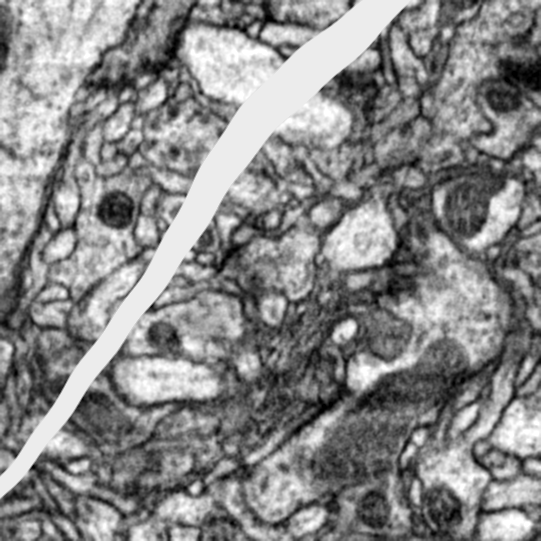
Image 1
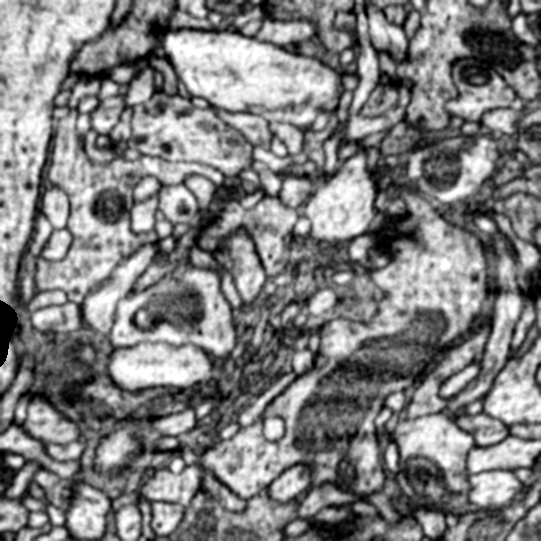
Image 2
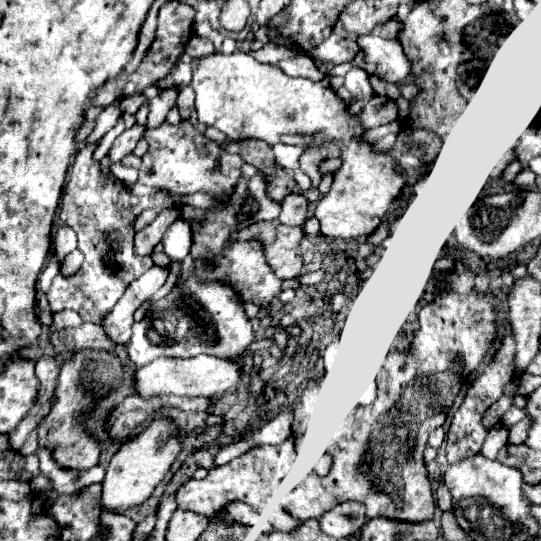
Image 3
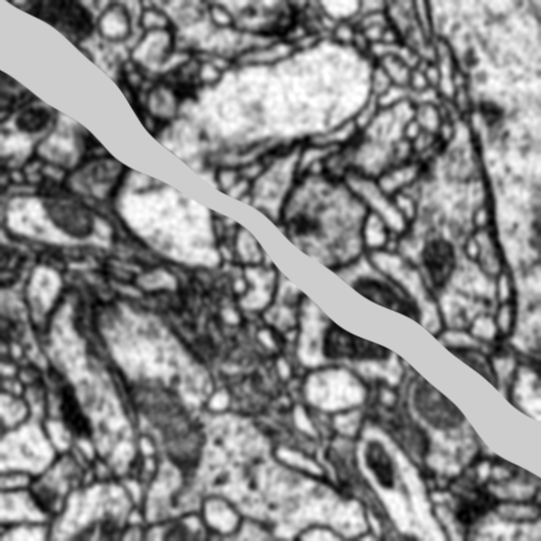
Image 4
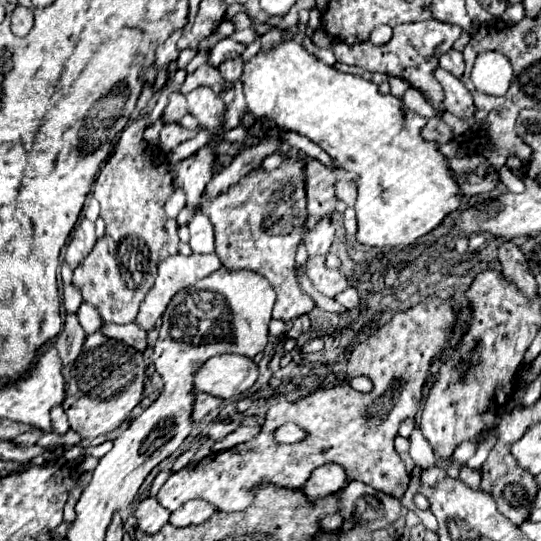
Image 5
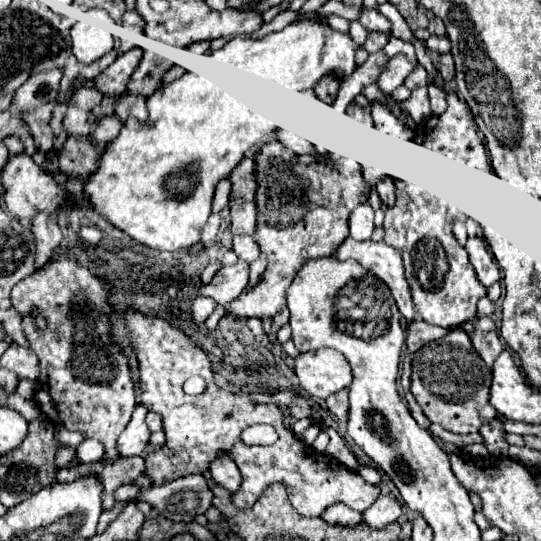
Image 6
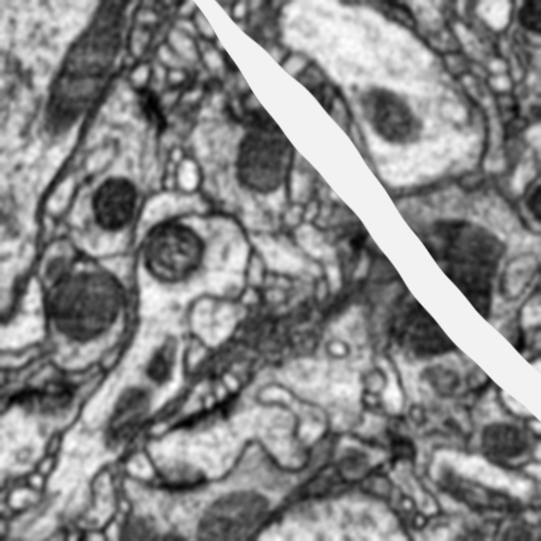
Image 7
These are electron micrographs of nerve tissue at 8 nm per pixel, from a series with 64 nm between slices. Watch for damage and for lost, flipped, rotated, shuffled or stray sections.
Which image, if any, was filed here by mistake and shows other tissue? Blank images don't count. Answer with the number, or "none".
none

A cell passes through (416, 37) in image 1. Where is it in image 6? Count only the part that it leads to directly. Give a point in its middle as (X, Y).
(131, 22)

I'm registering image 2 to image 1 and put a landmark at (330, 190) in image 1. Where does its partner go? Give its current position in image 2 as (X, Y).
(306, 161)

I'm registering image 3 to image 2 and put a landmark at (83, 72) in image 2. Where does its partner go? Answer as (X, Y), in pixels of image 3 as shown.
(97, 109)

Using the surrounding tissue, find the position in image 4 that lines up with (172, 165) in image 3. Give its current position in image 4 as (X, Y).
(385, 151)

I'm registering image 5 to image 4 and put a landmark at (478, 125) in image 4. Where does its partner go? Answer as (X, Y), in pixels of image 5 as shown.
(112, 125)

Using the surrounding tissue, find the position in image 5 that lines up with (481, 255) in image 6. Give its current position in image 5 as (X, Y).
(82, 241)

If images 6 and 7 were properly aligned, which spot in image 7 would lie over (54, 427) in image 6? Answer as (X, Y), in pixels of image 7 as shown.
(471, 393)

